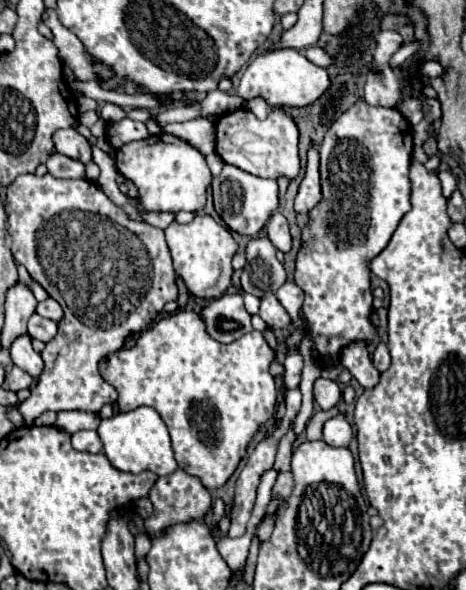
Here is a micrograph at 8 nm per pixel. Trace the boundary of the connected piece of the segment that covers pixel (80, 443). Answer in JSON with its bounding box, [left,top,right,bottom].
[72,430,102,452]

